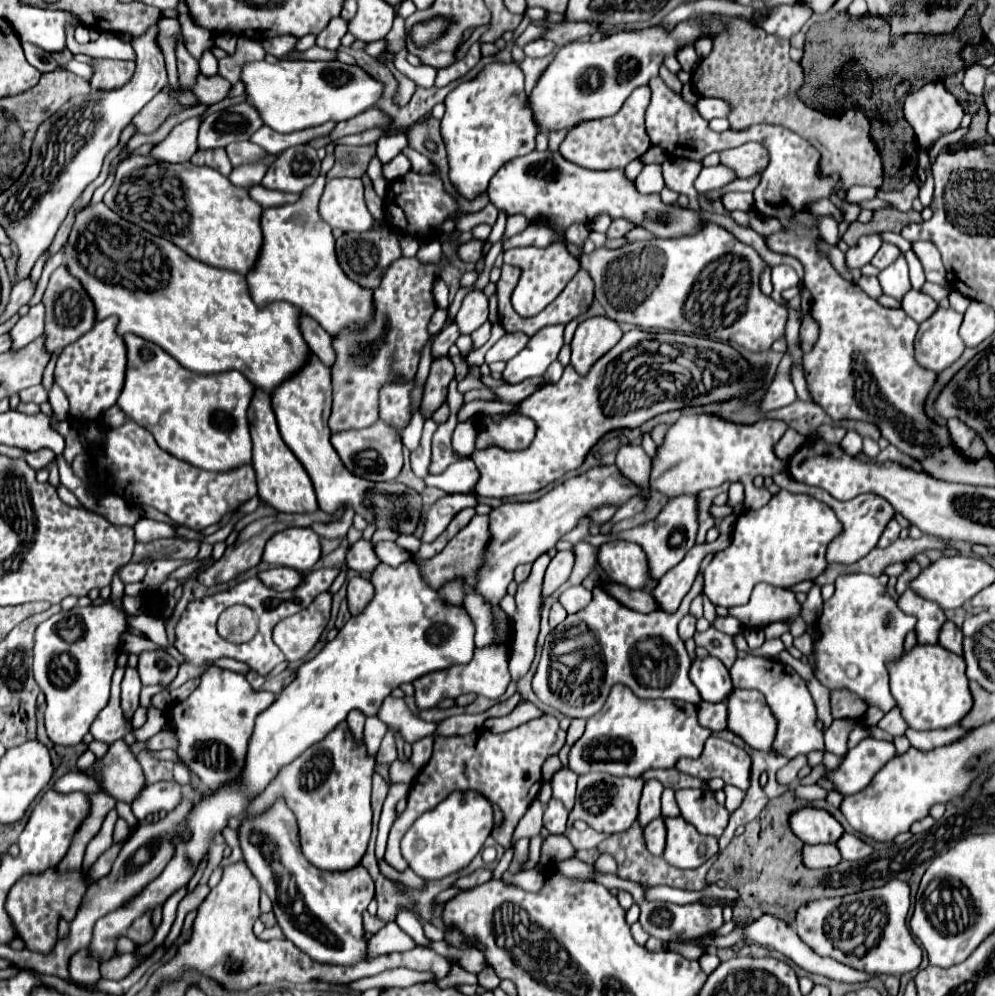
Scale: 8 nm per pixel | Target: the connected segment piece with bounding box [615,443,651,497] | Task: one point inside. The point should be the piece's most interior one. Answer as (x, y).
(631, 459)

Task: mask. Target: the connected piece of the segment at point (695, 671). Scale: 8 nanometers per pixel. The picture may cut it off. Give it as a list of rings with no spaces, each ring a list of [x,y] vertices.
[[[711,655],[705,659],[695,659],[689,675],[707,703],[725,703],[729,693],[735,689],[729,677],[729,669]]]

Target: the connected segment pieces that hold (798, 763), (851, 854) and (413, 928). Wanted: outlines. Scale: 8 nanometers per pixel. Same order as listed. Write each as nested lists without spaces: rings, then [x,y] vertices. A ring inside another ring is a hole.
[[[797,755],[795,759],[791,759],[791,761],[777,773],[777,779],[779,779],[781,783],[789,785],[789,783],[793,783],[793,781],[797,779],[799,769],[805,767],[805,765],[807,765],[807,757],[805,757],[805,755]]]
[[[845,833],[841,837],[841,841],[837,841],[837,847],[841,849],[841,855],[847,861],[859,861],[859,859],[865,859],[873,853],[871,845],[861,841],[857,835],[849,835],[849,833]]]
[[[399,907],[397,917],[395,917],[395,923],[397,923],[397,925],[399,925],[399,927],[409,935],[409,937],[413,937],[417,945],[429,945],[429,939],[425,937],[423,927],[419,925],[419,921],[415,919],[415,915],[413,915],[409,909]]]

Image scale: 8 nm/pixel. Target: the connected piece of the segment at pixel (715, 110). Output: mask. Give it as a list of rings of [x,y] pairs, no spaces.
[[[700,97],[696,108],[703,119],[727,118],[731,108],[727,101],[719,98]]]

